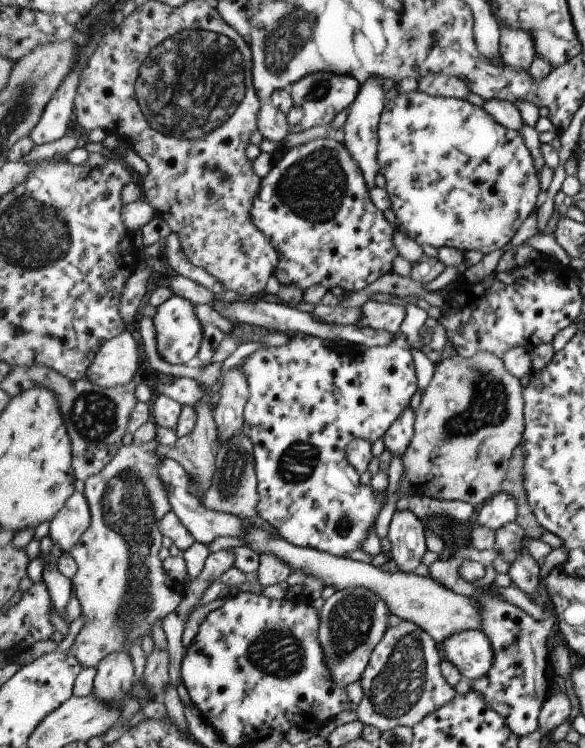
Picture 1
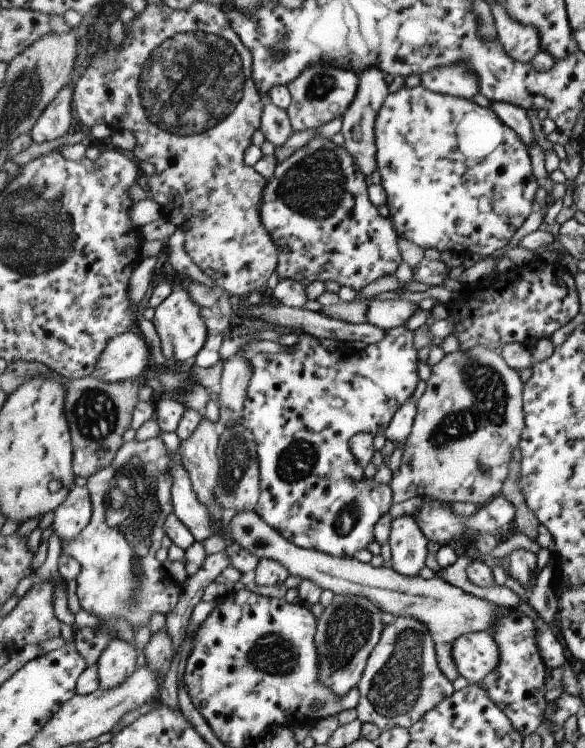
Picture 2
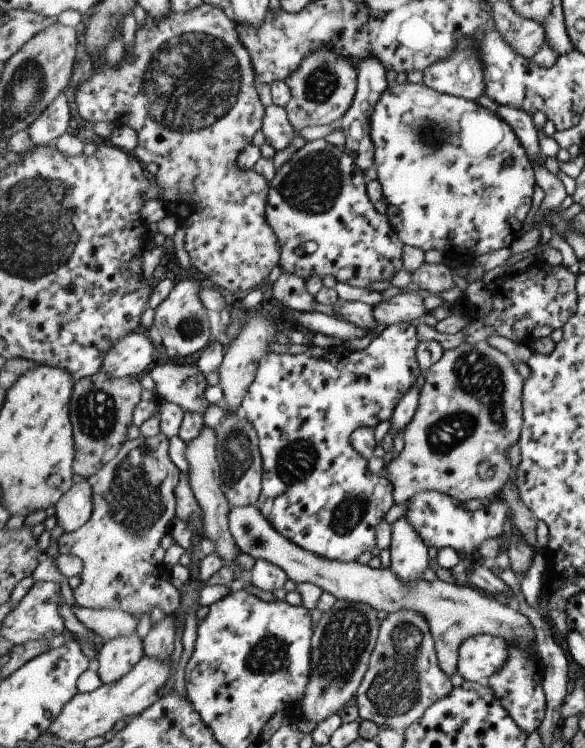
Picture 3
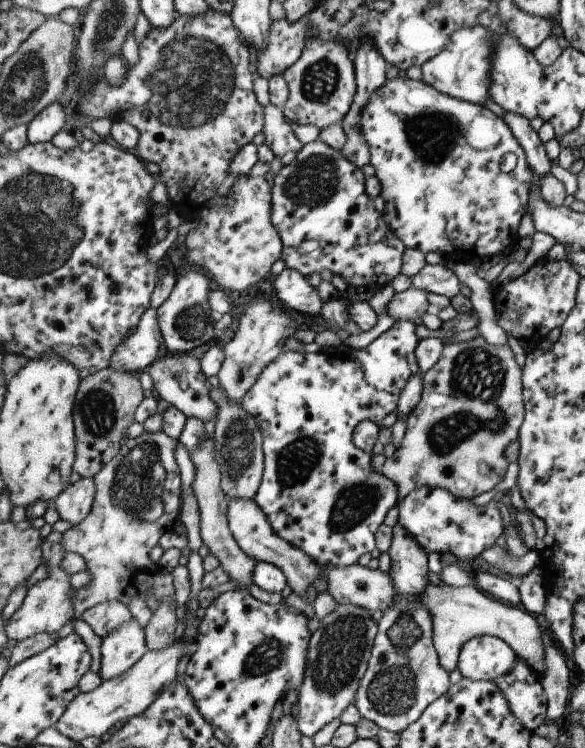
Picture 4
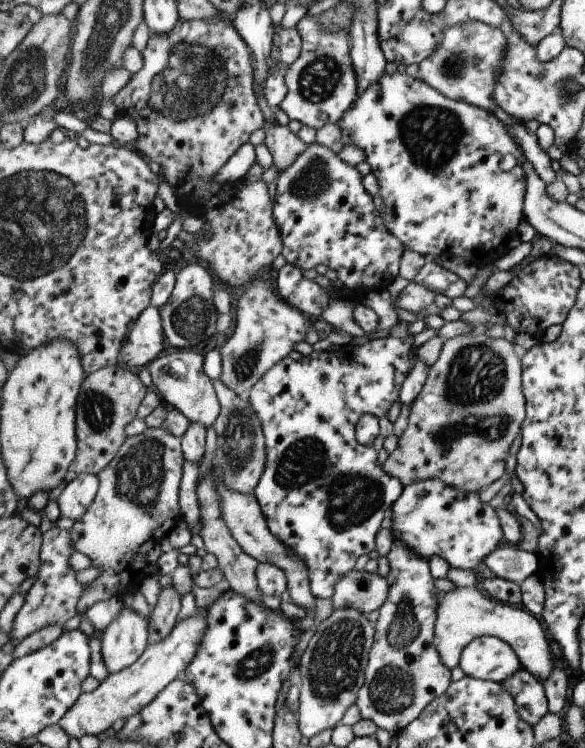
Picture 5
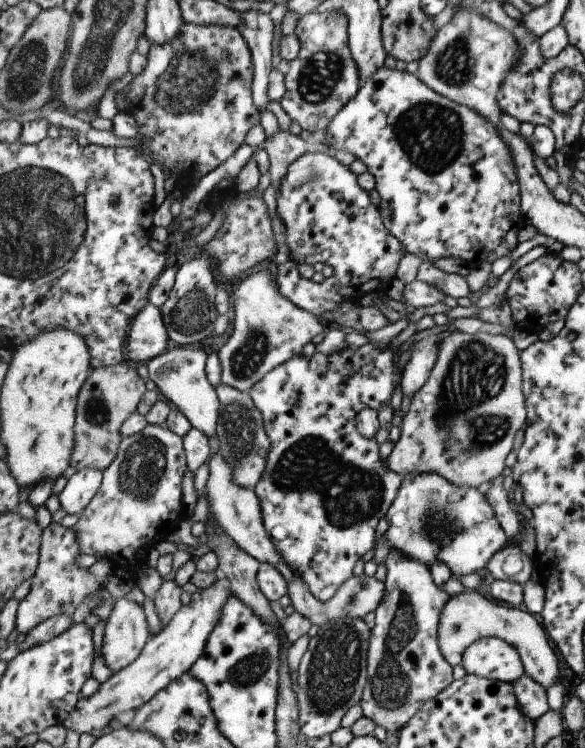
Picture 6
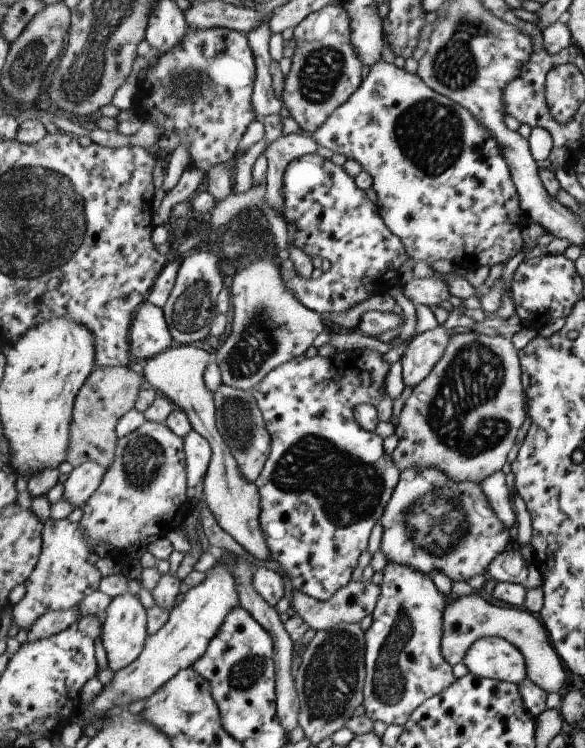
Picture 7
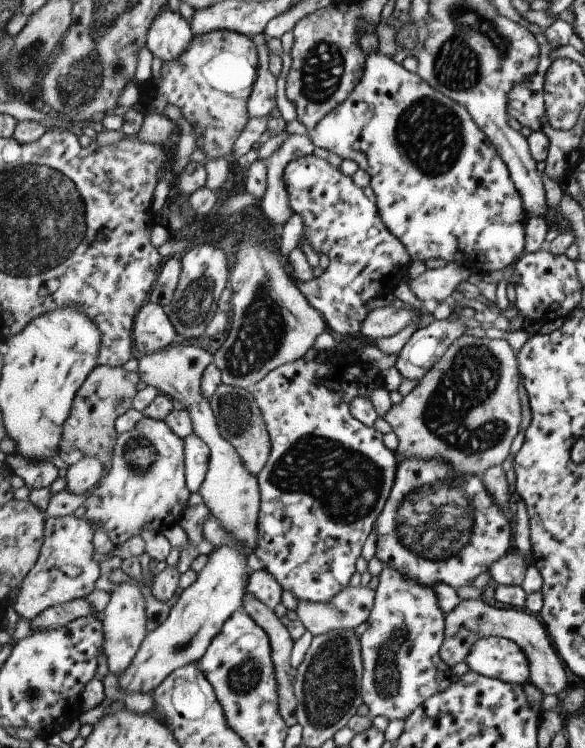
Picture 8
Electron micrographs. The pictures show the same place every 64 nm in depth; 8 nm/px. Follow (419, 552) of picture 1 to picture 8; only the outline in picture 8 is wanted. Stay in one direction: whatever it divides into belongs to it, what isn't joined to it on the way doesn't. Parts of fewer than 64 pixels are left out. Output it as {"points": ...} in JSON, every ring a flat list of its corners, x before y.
{"points":[[383,565,380,575,380,583,377,588,376,603,373,607,372,613,368,618,367,629,361,635,362,642,362,657,364,658,364,680,362,682,362,690,364,695,364,704,368,707,369,716,374,720,377,717,385,717,389,720,407,720,417,709,420,708,424,702,431,698,434,694,442,693,447,690,452,682,456,680,451,667,441,658,440,650,442,649,446,637,446,615,439,604,439,597,433,587,422,585,417,579,413,580,406,574,400,573,399,570,392,566]]}

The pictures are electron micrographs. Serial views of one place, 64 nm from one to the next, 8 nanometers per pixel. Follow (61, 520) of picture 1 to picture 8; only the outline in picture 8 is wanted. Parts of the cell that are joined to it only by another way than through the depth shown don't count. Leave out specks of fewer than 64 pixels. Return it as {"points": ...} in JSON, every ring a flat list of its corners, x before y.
{"points":[[85,457,67,469,67,491,83,495,97,487,104,477,105,464,95,457]]}

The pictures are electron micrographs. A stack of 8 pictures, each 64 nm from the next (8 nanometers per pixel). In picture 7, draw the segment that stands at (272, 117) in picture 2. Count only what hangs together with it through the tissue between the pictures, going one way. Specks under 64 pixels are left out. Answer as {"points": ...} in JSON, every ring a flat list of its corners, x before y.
{"points":[[309,132,282,134,270,143,264,153,268,158,267,203,279,216,284,216,284,178,287,167,302,156,323,152,323,147]]}

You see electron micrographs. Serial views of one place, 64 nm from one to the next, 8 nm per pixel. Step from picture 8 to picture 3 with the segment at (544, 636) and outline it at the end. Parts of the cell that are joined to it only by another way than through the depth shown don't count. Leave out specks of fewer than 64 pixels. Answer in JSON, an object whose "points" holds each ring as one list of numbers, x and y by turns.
{"points":[[255,504,235,506,230,513,230,528,233,537,242,553,256,560,265,559,277,564,287,572,288,578,299,584,312,583,323,591,333,595,337,600,359,602,373,606,377,611,388,614,399,610,413,610,423,614,431,626,441,669,448,676,458,673,459,650,461,644,475,635,491,634,492,636,513,642,519,648,525,648,529,654,539,655,537,650,537,634,535,626,520,610,501,604,485,592,467,585,451,584,441,578,436,580,419,580,419,582,403,582,391,569,373,569,363,566,361,562,343,562,321,558,309,550,294,544,273,529,271,522]]}

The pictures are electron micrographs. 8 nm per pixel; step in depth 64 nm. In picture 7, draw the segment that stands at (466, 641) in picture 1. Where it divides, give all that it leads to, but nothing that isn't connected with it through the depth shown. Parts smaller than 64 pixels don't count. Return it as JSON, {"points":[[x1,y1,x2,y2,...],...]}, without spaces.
{"points":[[501,637,479,639,466,654,463,662,469,672,480,677,519,684,528,677,523,652]]}

